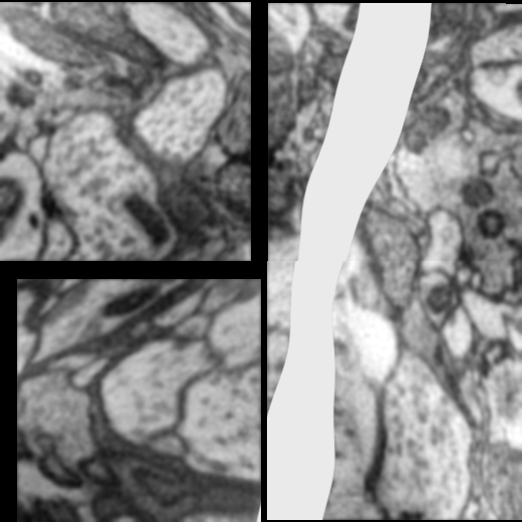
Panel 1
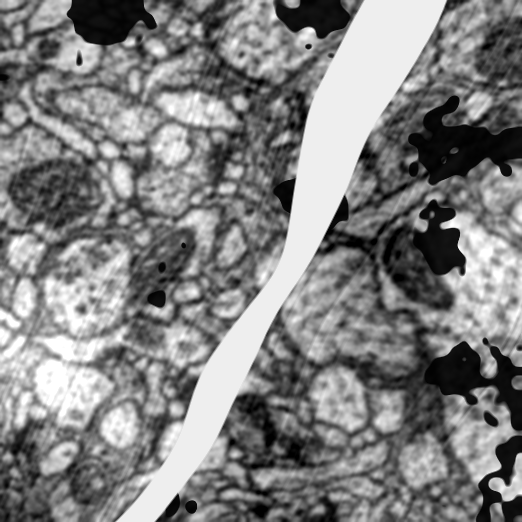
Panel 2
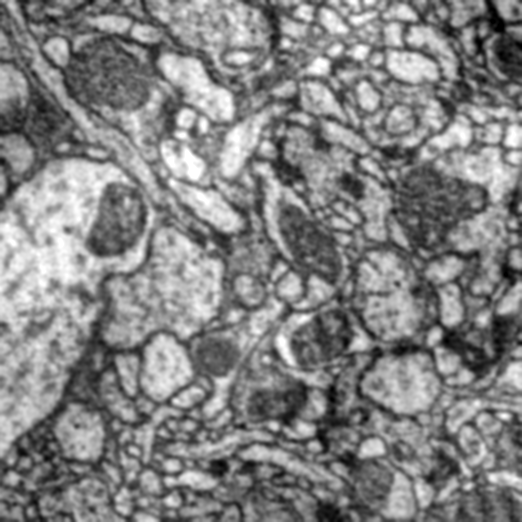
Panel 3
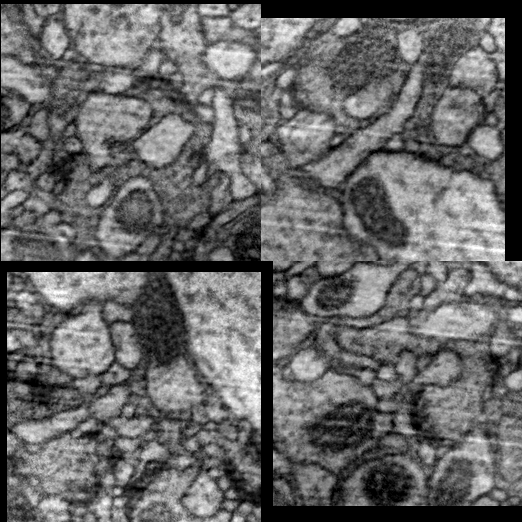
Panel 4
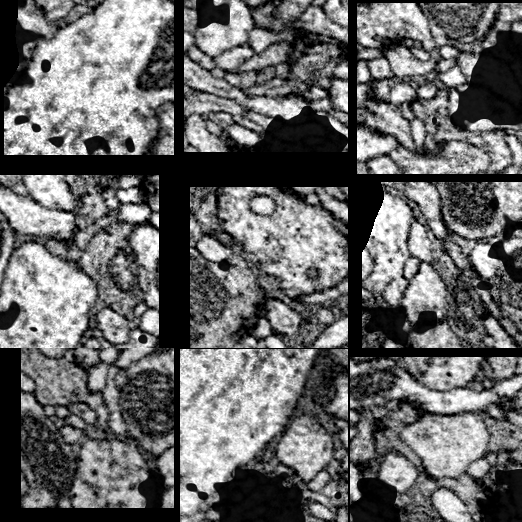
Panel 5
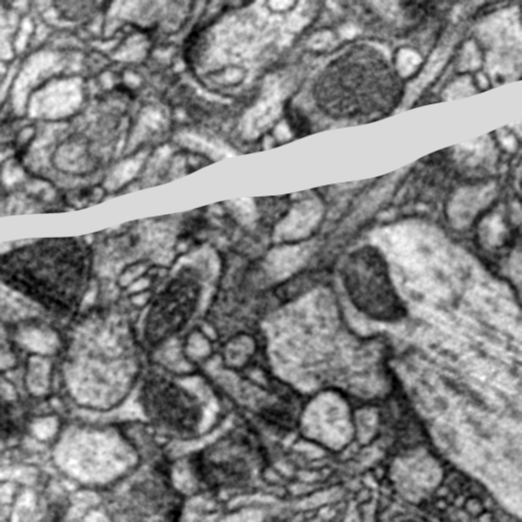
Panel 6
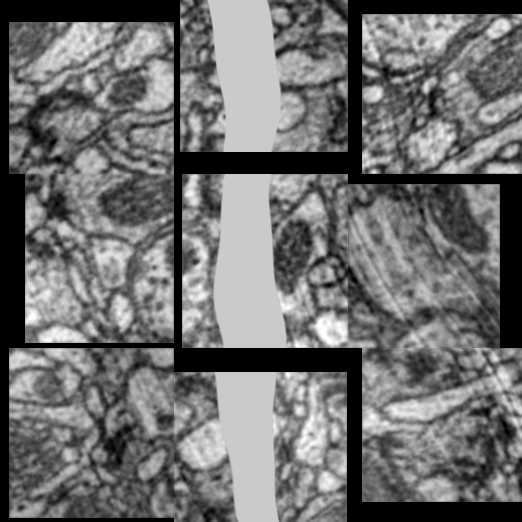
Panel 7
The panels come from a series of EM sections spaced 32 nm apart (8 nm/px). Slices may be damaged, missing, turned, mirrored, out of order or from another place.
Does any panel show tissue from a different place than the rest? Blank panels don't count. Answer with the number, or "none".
1

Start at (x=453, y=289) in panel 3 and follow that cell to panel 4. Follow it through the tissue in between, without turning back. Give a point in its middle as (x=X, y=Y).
(x=54, y=39)

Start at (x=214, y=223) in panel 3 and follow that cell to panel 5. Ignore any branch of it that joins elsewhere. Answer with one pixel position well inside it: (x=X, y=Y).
(x=26, y=215)

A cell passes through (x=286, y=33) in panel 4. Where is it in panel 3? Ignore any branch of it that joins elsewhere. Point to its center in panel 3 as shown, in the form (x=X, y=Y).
(x=214, y=22)

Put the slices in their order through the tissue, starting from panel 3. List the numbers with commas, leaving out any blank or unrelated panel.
3, 6, 5, 2, 7, 4

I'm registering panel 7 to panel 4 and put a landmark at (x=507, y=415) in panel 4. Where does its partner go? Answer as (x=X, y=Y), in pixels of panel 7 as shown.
(x=342, y=181)

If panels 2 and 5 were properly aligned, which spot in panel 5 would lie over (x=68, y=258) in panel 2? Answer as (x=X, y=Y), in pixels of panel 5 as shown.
(x=137, y=464)

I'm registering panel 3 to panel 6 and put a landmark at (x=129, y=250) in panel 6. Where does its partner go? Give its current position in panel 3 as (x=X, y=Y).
(x=352, y=189)

